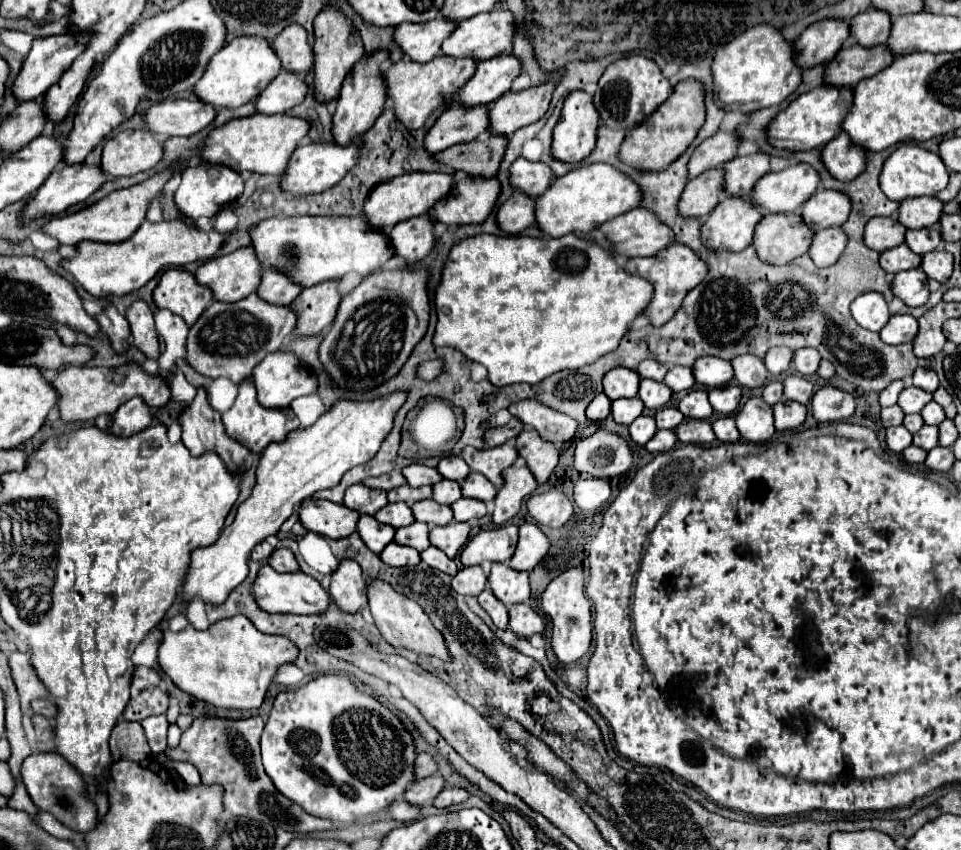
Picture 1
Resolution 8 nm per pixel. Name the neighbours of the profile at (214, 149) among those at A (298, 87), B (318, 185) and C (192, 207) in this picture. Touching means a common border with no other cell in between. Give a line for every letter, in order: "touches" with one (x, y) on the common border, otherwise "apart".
A: touches (270, 114)
B: touches (290, 158)
C: touches (221, 165)

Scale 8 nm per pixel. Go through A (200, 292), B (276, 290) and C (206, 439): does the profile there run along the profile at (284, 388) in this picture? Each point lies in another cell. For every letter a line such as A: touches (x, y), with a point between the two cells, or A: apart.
A: apart
B: apart
C: apart

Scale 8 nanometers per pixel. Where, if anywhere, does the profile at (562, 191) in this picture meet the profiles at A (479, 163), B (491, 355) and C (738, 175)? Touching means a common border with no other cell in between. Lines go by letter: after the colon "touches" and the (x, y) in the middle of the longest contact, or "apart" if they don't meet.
A: apart
B: touches (565, 235)
C: apart

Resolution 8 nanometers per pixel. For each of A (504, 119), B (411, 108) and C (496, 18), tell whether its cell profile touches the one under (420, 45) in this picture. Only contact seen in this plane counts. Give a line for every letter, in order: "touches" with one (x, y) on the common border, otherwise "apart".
A: apart
B: touches (421, 62)
C: touches (446, 38)

